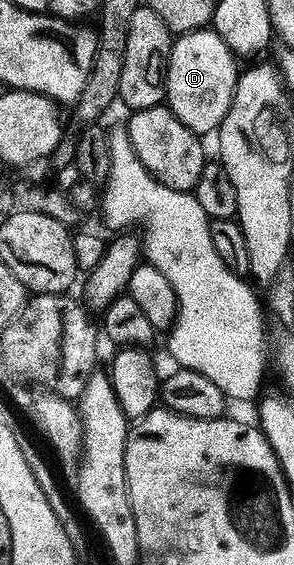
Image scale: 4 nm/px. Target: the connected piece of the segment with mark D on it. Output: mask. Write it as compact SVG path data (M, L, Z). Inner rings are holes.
M214 30L191 32L181 37L170 53L168 104L185 128L197 134L217 133L230 113L240 79L239 61L221 35Z

